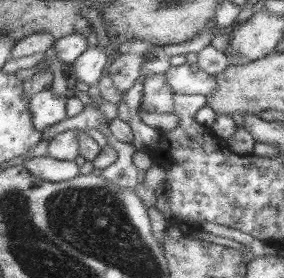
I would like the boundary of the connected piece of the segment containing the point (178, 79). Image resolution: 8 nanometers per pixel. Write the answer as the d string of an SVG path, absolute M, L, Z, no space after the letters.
M183 63L179 66L170 65L163 75L166 76L170 87L177 93L209 96L216 89L214 78L203 72L196 63Z

